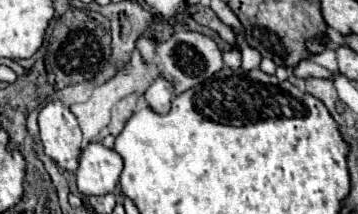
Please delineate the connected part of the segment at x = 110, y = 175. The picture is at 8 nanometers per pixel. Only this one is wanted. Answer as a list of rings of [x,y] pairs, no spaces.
[[[89,142],[79,160],[77,188],[85,196],[113,192],[121,170],[123,160],[115,150],[105,148],[101,142]]]

